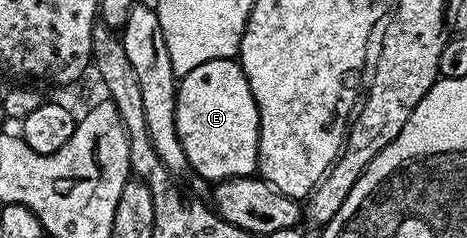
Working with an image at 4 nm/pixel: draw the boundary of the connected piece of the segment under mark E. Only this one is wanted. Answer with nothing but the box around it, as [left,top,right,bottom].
[176,59,258,182]

